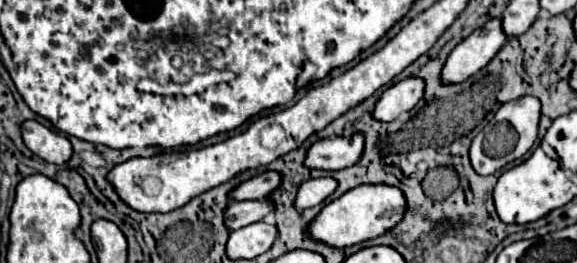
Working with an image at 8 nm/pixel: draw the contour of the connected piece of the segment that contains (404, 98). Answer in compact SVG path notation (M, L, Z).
M405 78L401 82L395 82L389 86L377 100L375 108L371 110L371 116L379 122L391 122L397 120L399 114L409 112L419 98L423 96L423 80L421 78Z

